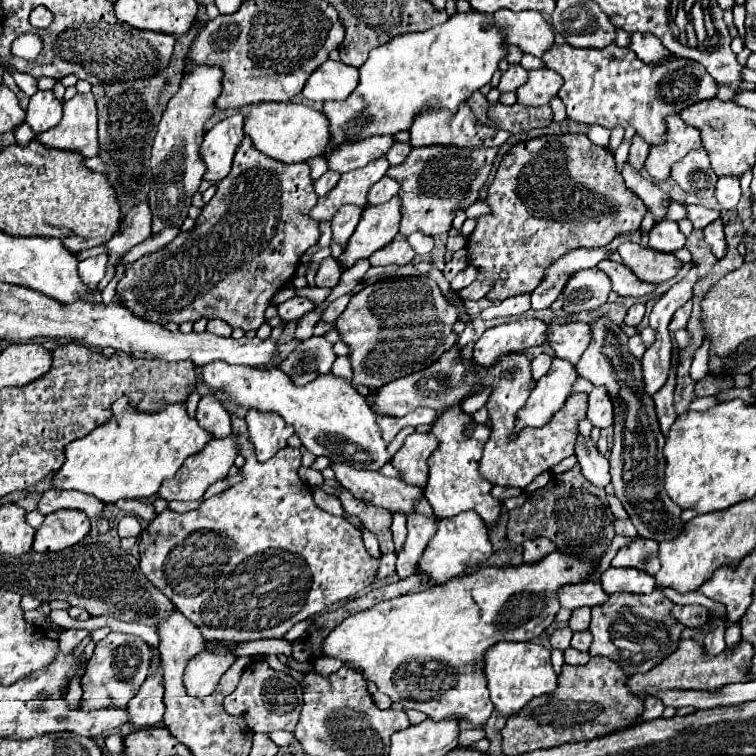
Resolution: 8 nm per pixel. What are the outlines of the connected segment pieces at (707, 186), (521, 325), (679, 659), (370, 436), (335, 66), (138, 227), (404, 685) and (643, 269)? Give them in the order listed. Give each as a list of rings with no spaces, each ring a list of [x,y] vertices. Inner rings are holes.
[[[705,149],[689,151],[675,167],[671,167],[671,179],[687,193],[695,193],[697,197],[711,199],[715,195],[717,175],[711,169],[709,157]]]
[[[513,319],[487,329],[473,347],[471,361],[479,367],[491,367],[499,357],[547,343],[547,325],[539,319]]]
[[[681,639],[679,647],[671,657],[663,659],[657,667],[653,667],[647,673],[639,673],[629,677],[627,685],[631,691],[639,697],[647,697],[645,687],[655,685],[655,687],[665,687],[665,689],[719,689],[727,683],[737,683],[737,681],[747,681],[747,669],[751,663],[751,655],[755,655],[751,643],[739,641],[735,647],[721,651],[717,657],[711,657],[705,653],[703,645],[695,639]]]
[[[215,361],[203,367],[203,377],[209,389],[223,389],[237,405],[279,413],[287,425],[295,427],[301,443],[313,455],[325,455],[335,463],[345,463],[355,469],[379,471],[385,463],[391,463],[387,443],[381,437],[381,429],[367,399],[359,395],[351,383],[335,377],[333,373],[319,375],[305,387],[295,387],[277,367],[253,369]]]
[[[325,61],[307,79],[301,95],[309,101],[341,101],[359,83],[359,69],[341,61]]]
[[[141,201],[131,211],[123,217],[121,233],[117,233],[105,247],[109,249],[109,263],[107,263],[107,273],[103,281],[99,283],[99,289],[103,289],[115,275],[115,263],[121,259],[123,253],[127,253],[131,247],[137,243],[145,241],[151,235],[151,211],[149,203]]]
[[[557,549],[537,563],[521,563],[519,567],[483,567],[469,575],[459,575],[441,587],[383,601],[369,611],[347,617],[329,633],[323,643],[323,653],[327,657],[337,657],[351,667],[359,667],[381,693],[387,693],[391,701],[403,709],[423,711],[435,721],[459,715],[475,727],[485,725],[493,711],[487,679],[483,675],[483,655],[487,649],[499,641],[531,641],[539,637],[555,621],[559,611],[559,587],[587,581],[598,561],[599,558],[583,559]]]
[[[625,241],[619,245],[619,255],[623,263],[631,267],[631,271],[647,283],[663,283],[677,275],[681,269],[681,261],[673,253],[657,253],[651,249],[643,249],[639,243]]]

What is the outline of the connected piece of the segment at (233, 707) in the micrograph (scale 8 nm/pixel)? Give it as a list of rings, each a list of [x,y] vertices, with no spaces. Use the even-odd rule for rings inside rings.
[[[253,661],[245,667],[237,689],[225,697],[225,711],[229,715],[239,715],[247,721],[253,731],[269,733],[277,729],[295,731],[303,707],[301,685],[283,671],[273,671],[265,661]]]

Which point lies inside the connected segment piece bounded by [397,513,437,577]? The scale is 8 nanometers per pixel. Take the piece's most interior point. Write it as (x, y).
(420, 528)

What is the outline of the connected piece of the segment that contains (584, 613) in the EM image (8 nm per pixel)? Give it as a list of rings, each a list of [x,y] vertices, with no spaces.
[[[587,607],[575,609],[569,619],[569,627],[573,631],[585,631],[585,629],[589,629],[589,621],[591,621],[591,609],[587,609]]]

